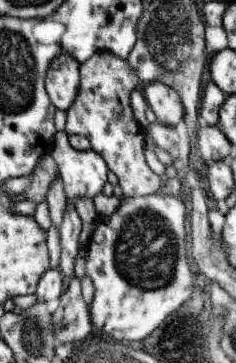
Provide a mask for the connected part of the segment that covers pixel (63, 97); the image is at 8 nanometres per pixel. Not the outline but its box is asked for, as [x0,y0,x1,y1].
[44,54,79,111]

